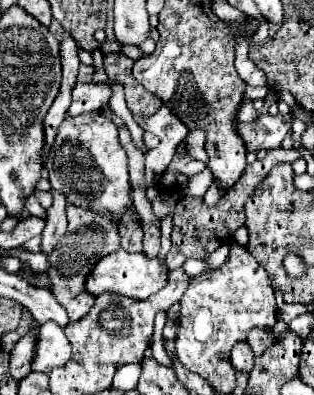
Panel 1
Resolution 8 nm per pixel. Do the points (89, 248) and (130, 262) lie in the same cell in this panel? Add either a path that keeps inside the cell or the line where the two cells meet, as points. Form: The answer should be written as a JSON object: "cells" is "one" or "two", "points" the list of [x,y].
{"cells":"two","points":[[96,297],[89,291],[86,291],[86,287],[84,287],[88,273],[91,273],[96,261],[102,260],[105,256],[120,250],[122,247]]}

